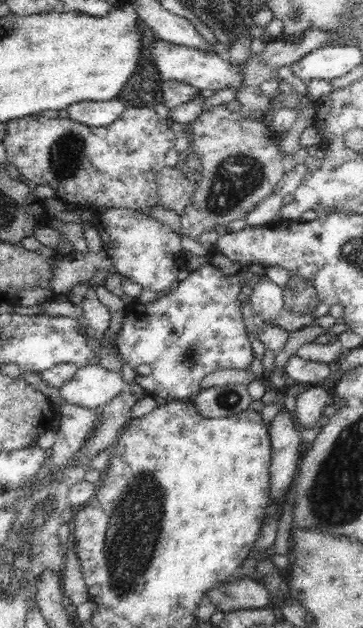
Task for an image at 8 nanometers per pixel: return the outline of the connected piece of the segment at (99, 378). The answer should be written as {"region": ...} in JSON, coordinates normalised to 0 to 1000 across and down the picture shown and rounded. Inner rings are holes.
{"region":[[[242,578],[240,583],[215,584],[204,599],[163,618],[163,631],[176,642],[270,650],[347,618],[331,594],[298,591],[267,578]]]}

